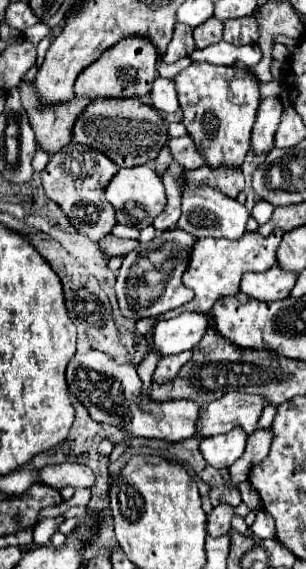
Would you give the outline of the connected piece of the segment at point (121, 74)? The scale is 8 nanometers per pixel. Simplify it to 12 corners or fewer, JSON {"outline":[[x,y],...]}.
{"outline":[[123,38],[77,76],[75,96],[147,96],[149,40]]}

